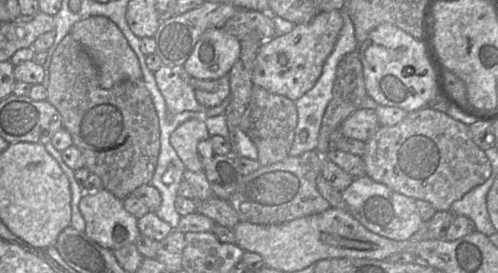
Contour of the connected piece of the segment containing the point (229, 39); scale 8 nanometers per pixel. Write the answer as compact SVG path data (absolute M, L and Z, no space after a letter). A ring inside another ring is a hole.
M209 28L183 66L193 78L218 80L231 71L240 52L241 41L237 37L223 28Z

